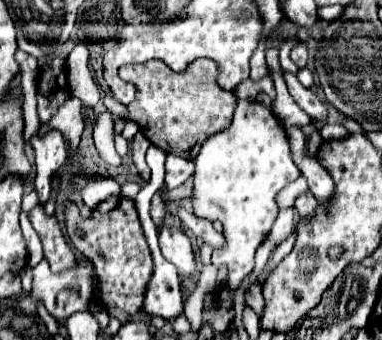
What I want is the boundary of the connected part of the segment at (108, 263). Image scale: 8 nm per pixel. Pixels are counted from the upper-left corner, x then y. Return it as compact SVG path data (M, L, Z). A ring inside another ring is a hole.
M122 194L110 196L104 202L100 202L90 218L82 218L76 204L72 200L64 202L64 216L66 216L66 230L74 244L74 248L84 254L92 264L96 272L96 290L92 300L98 302L110 316L118 318L120 324L130 322L144 302L146 288L150 284L150 276L154 272L150 248L146 244L144 232L140 228L138 212L132 198L126 198ZM82 228L86 236L78 236L74 230ZM102 250L102 256L98 252Z

